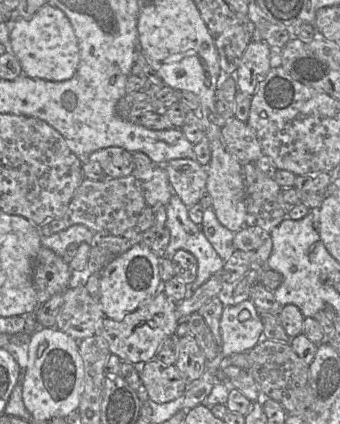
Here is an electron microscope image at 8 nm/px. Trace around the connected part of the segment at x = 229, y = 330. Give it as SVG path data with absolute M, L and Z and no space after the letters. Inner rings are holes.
M246 299L238 305L225 306L220 319L220 332L224 358L252 350L261 341L263 332L255 305Z

